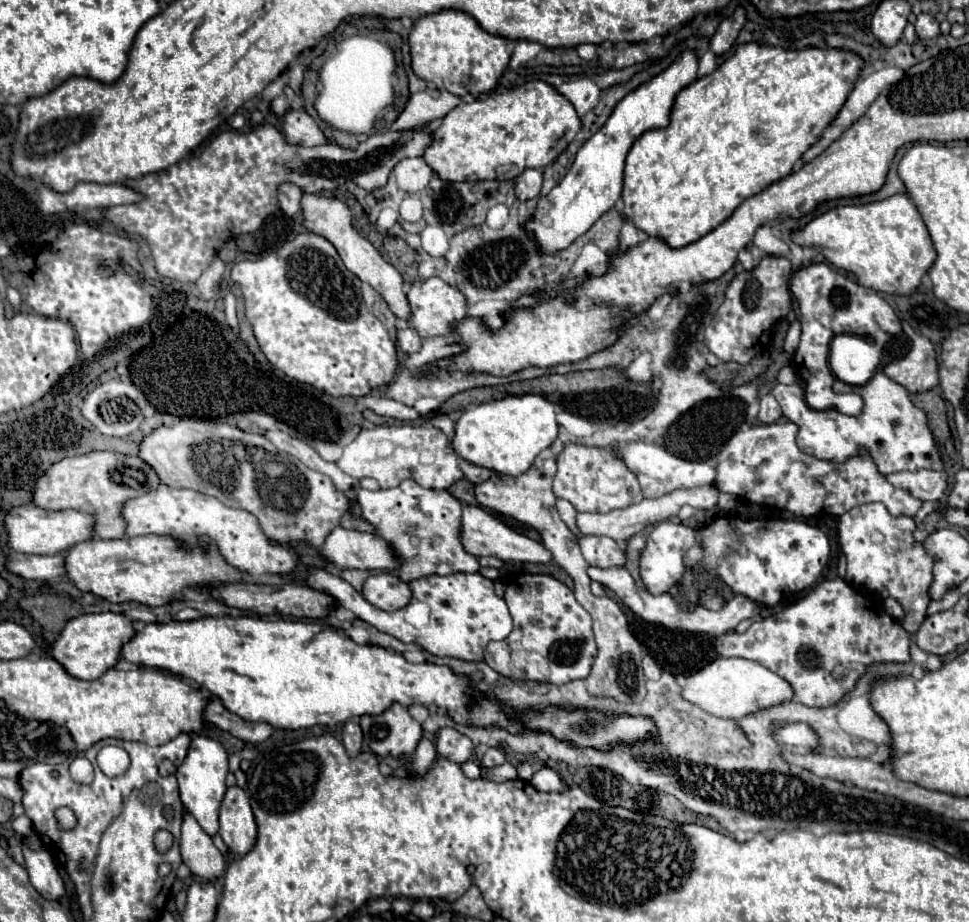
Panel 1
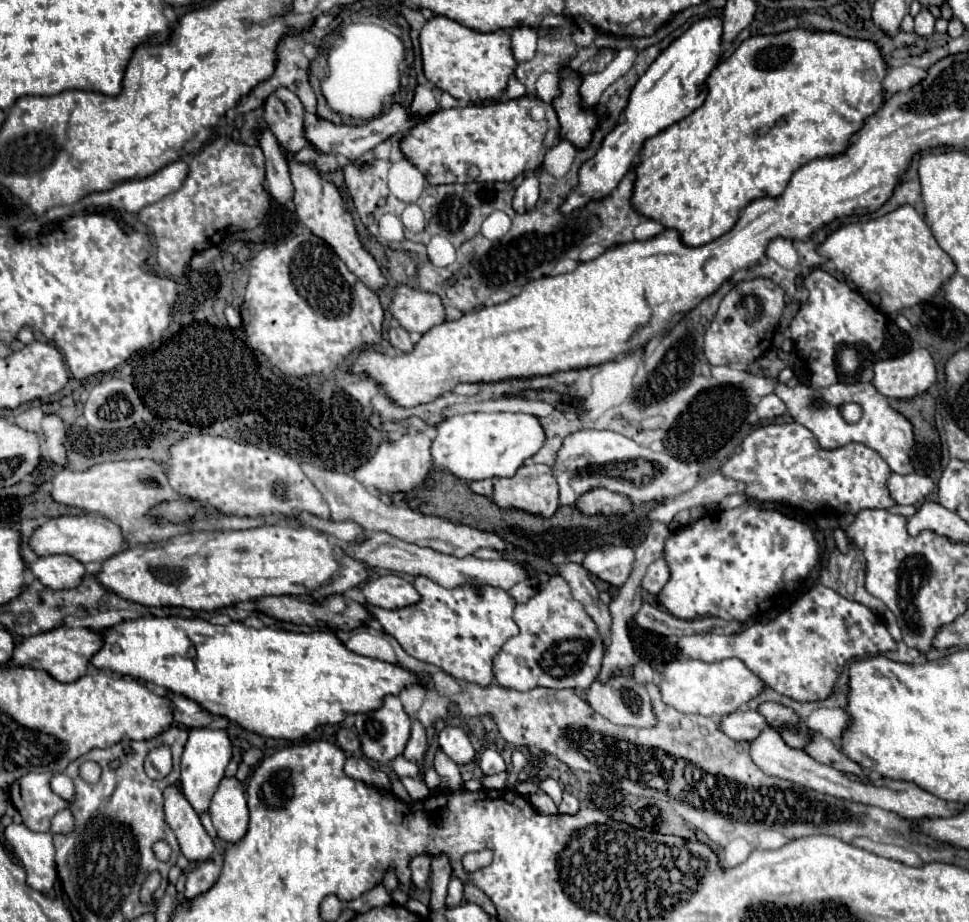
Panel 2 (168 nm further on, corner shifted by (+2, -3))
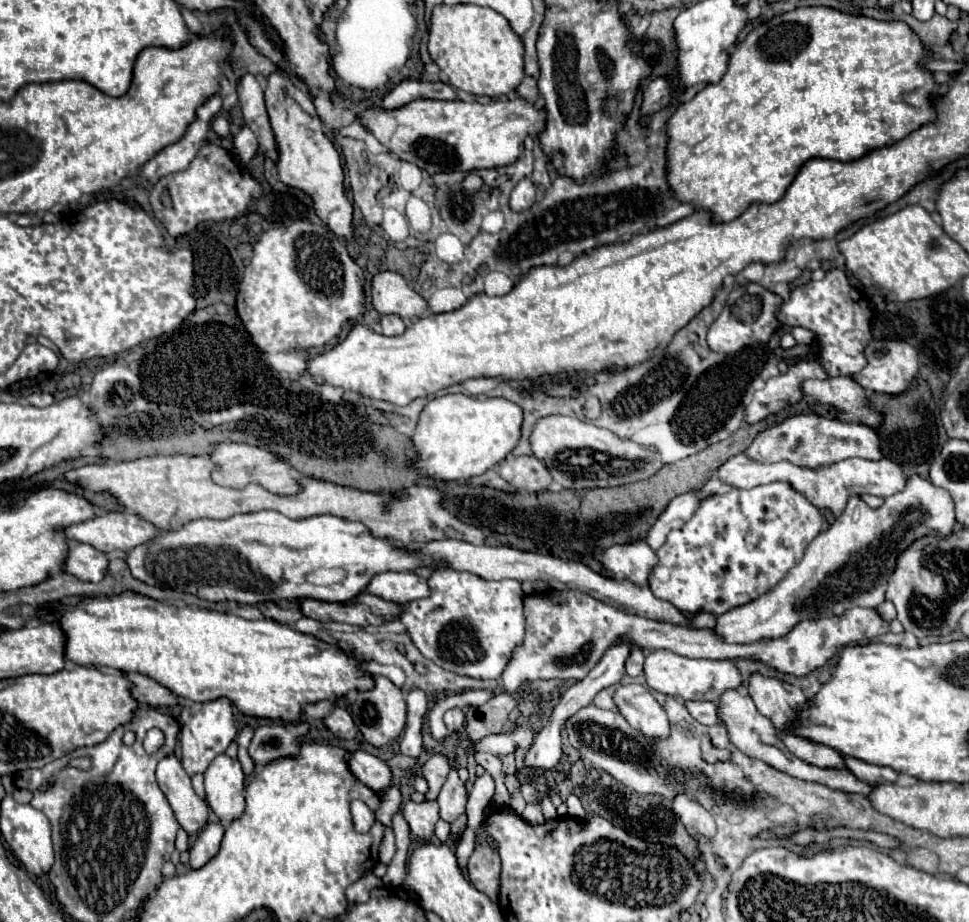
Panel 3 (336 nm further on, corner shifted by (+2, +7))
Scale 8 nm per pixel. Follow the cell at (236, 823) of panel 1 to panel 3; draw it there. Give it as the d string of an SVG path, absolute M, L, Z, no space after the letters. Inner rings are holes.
M227 754L217 756L205 772L207 802L221 824L229 824L243 816L245 808L245 774L239 760Z

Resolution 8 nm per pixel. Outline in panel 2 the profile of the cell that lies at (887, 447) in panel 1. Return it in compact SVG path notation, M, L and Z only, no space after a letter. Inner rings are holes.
M857 380L851 382L837 382L829 388L823 390L815 390L811 386L805 384L797 384L795 388L789 388L781 382L777 382L775 394L779 394L779 398L787 404L789 414L803 426L807 426L819 440L819 444L827 450L845 446L849 442L861 442L873 450L877 450L885 462L889 464L889 468L897 474L911 474L913 466L911 466L911 446L913 446L913 426L909 424L907 418L903 418L899 412L895 412L887 398L881 396L875 386L871 382L863 384ZM847 402L855 402L861 406L863 416L857 424L847 424L845 418L841 416L841 406Z

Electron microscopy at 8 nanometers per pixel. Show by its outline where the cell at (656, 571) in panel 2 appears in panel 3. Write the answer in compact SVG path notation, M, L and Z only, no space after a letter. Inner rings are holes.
M643 542L617 544L601 554L601 562L617 580L629 580L637 586L649 586L649 576L657 566L657 554Z

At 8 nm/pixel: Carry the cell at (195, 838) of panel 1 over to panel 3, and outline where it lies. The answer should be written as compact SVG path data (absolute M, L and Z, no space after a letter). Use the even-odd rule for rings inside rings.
M167 756L159 762L157 782L163 794L167 796L179 826L189 836L201 832L207 826L209 806L195 794L191 778L187 776L187 772L183 770L181 762L175 756Z

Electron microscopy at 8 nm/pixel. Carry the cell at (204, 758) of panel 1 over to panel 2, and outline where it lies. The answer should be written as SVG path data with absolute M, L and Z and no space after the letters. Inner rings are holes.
M191 728L189 740L181 756L181 790L189 804L201 814L209 808L209 802L225 774L225 768L231 760L231 740L227 730L217 728Z

